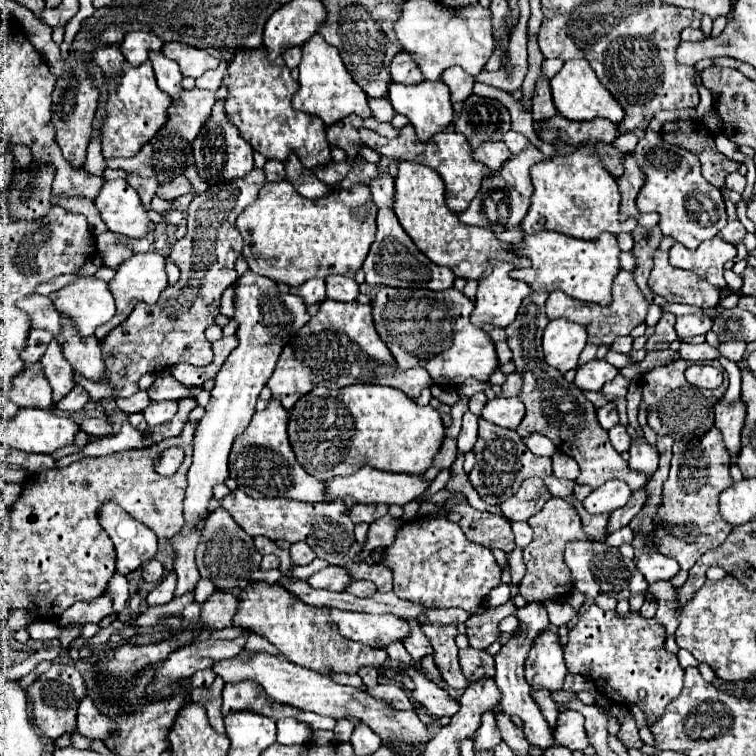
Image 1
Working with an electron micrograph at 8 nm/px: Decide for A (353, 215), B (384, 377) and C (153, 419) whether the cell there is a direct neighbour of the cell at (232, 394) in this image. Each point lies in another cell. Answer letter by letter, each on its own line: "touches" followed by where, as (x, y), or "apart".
A: touches (262, 275)
B: touches (282, 349)
C: apart

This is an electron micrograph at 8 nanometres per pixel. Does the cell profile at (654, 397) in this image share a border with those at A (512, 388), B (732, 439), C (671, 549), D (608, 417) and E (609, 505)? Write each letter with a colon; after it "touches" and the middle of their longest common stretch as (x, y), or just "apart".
A: apart
B: touches (714, 411)
C: touches (694, 438)
D: apart
E: apart

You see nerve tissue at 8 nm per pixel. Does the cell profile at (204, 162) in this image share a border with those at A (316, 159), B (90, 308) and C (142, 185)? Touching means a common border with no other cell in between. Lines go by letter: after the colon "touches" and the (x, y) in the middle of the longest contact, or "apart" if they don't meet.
A: touches (236, 128)
B: apart
C: apart

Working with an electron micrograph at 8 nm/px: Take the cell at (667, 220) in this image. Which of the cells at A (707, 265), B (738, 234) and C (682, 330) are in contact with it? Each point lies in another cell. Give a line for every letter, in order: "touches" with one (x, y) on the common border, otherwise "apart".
A: touches (698, 246)
B: touches (725, 207)
C: apart

